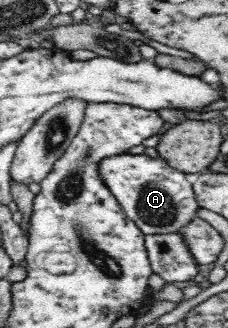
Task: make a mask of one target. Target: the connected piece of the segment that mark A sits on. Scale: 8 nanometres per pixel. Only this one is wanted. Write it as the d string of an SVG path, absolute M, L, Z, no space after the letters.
M127 152L104 157L99 162L99 175L124 214L145 236L178 232L192 221L199 210L193 185L186 179L186 173L172 168L160 157Z

